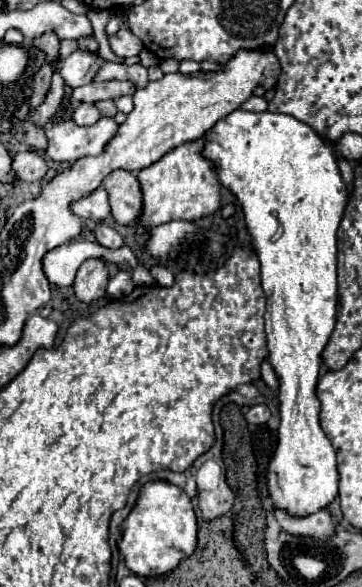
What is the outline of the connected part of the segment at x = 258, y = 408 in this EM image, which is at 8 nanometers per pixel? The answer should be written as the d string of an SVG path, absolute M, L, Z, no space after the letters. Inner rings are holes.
M253 405L247 411L247 423L251 425L265 425L271 419L271 411L265 405Z

